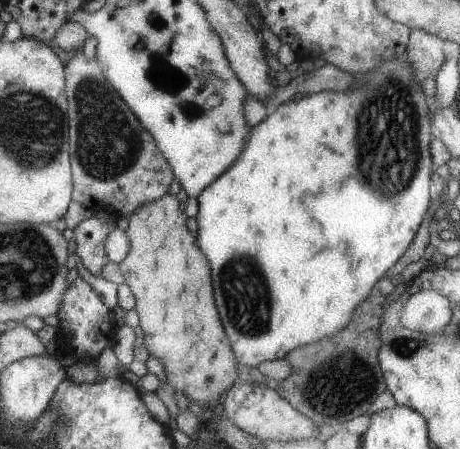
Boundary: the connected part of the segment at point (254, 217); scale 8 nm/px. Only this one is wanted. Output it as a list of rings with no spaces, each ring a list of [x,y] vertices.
[[[406,56],[396,57],[396,59],[388,59],[388,61],[382,61],[378,67],[374,67],[372,71],[363,74],[354,74],[355,76],[361,76],[364,83],[360,83],[360,87],[356,89],[348,89],[348,91],[321,91],[320,93],[312,93],[312,95],[302,96],[298,101],[290,100],[284,102],[282,105],[278,106],[278,109],[274,113],[268,113],[266,119],[261,123],[258,123],[255,127],[250,128],[250,133],[248,133],[248,141],[246,141],[246,147],[244,151],[240,153],[240,157],[234,161],[234,165],[229,167],[216,179],[213,181],[204,191],[197,197],[198,200],[198,212],[195,215],[198,225],[200,225],[200,231],[198,231],[198,245],[200,249],[206,253],[208,261],[210,261],[210,269],[212,269],[212,283],[214,283],[214,297],[216,297],[216,305],[220,309],[220,315],[222,315],[222,323],[226,327],[226,333],[228,333],[228,339],[230,339],[231,346],[233,347],[234,353],[236,354],[237,361],[239,364],[257,368],[260,363],[264,361],[272,361],[275,359],[282,359],[286,357],[286,354],[296,347],[301,345],[308,345],[309,343],[318,343],[322,337],[326,335],[332,335],[332,333],[338,333],[342,331],[356,307],[362,303],[370,295],[372,288],[376,286],[377,281],[383,277],[383,275],[404,255],[404,252],[408,247],[414,237],[416,237],[416,232],[422,221],[424,221],[424,215],[426,215],[426,210],[431,205],[430,199],[430,179],[432,179],[432,154],[430,153],[430,141],[432,140],[432,121],[430,121],[430,110],[429,104],[426,101],[426,95],[422,91],[422,85],[418,81],[414,81],[414,69],[412,65],[408,63]]]

